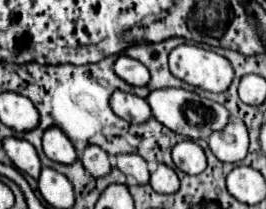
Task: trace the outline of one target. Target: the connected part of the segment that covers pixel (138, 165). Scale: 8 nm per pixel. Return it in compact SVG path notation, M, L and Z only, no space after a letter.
M119 154L115 156L115 166L137 184L149 184L149 168L147 162L139 154Z

